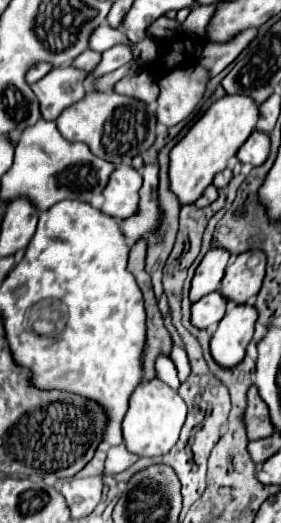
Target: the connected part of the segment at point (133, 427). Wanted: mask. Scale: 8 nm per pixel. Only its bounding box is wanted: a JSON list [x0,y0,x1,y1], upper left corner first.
[122,380,186,458]

